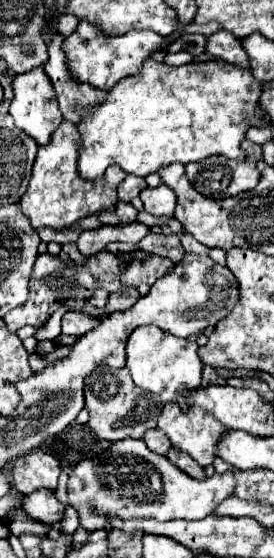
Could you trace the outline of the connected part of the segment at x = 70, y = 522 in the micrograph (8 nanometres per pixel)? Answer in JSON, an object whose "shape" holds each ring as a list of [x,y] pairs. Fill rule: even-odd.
{"shape":[[[67,505],[64,519],[61,521],[62,525],[62,533],[67,535],[71,535],[76,531],[79,527],[79,517],[77,511],[71,506]]]}

